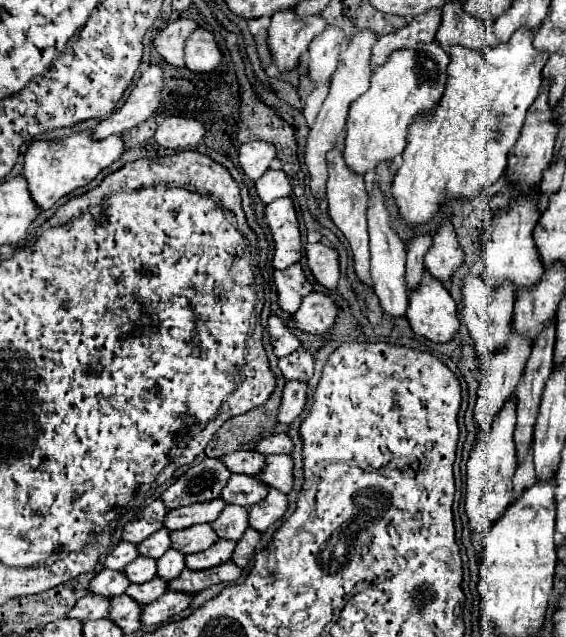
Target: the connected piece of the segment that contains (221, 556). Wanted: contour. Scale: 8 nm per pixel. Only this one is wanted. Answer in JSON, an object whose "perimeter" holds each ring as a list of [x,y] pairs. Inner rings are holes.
{"perimeter":[[[217,540],[209,550],[203,550],[201,554],[189,554],[185,556],[185,566],[189,570],[209,570],[215,568],[231,558],[235,550],[235,542],[225,542]]]}

